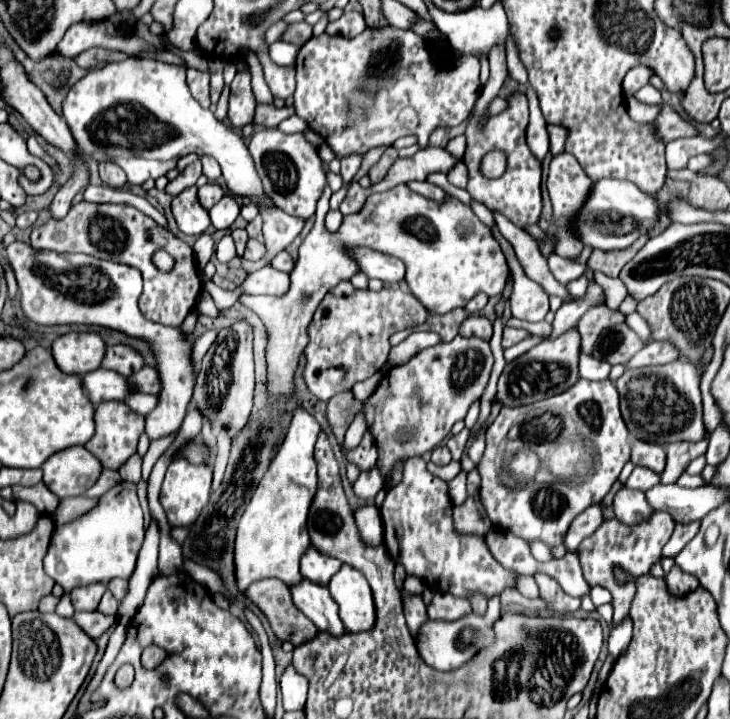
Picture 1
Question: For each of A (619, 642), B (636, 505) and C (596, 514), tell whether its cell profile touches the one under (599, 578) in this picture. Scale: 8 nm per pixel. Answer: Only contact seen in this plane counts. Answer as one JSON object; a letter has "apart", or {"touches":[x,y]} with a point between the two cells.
{"A":{"touches":[622,622]},"B":{"touches":[637,523]},"C":{"touches":[590,534]}}

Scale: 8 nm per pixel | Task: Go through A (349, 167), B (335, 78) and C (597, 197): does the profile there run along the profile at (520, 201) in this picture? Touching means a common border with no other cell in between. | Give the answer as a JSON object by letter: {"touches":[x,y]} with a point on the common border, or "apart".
{"A":"apart","B":{"touches":[473,107]},"C":"apart"}

